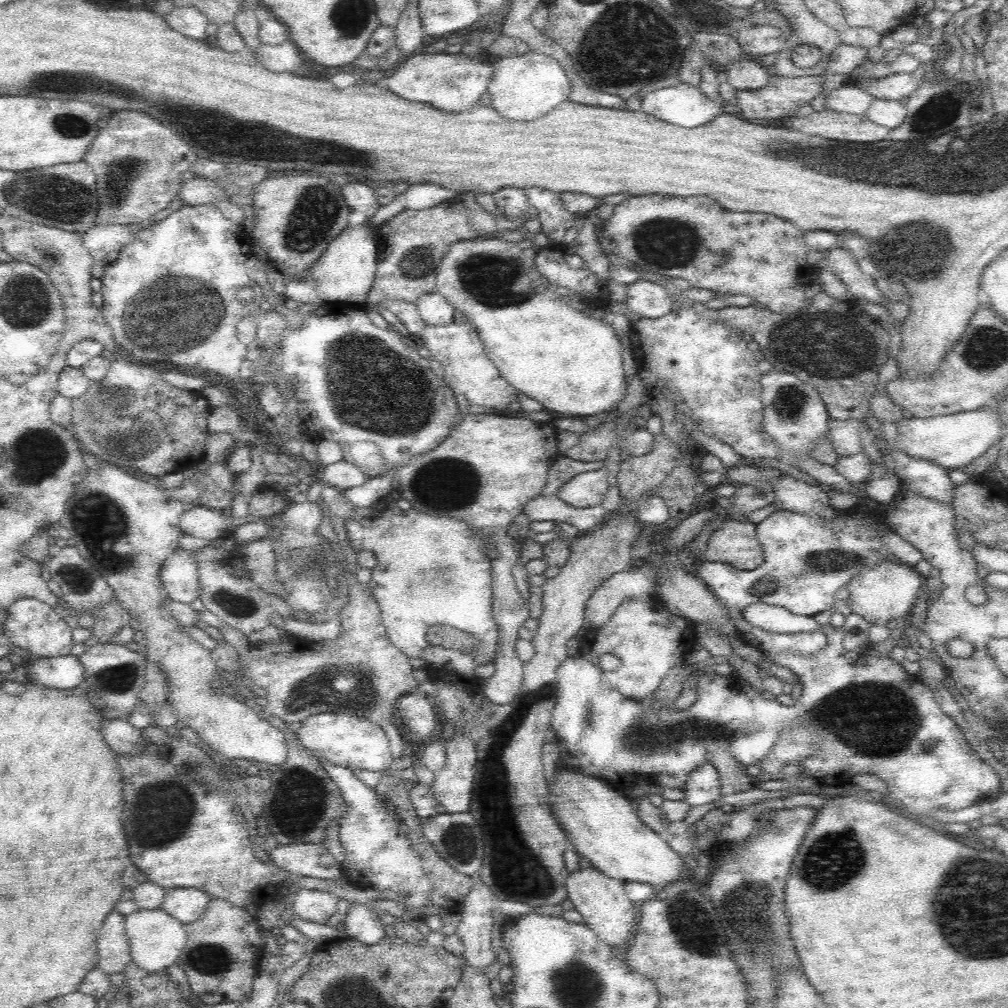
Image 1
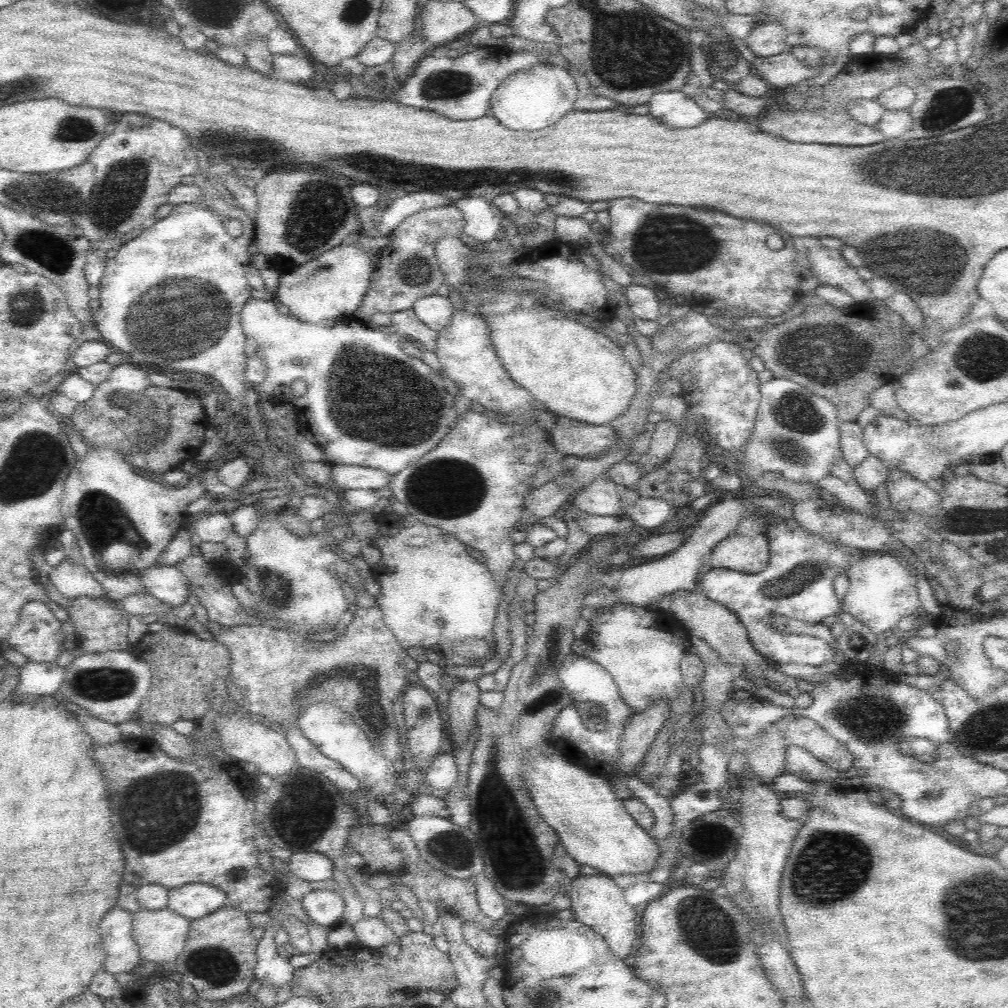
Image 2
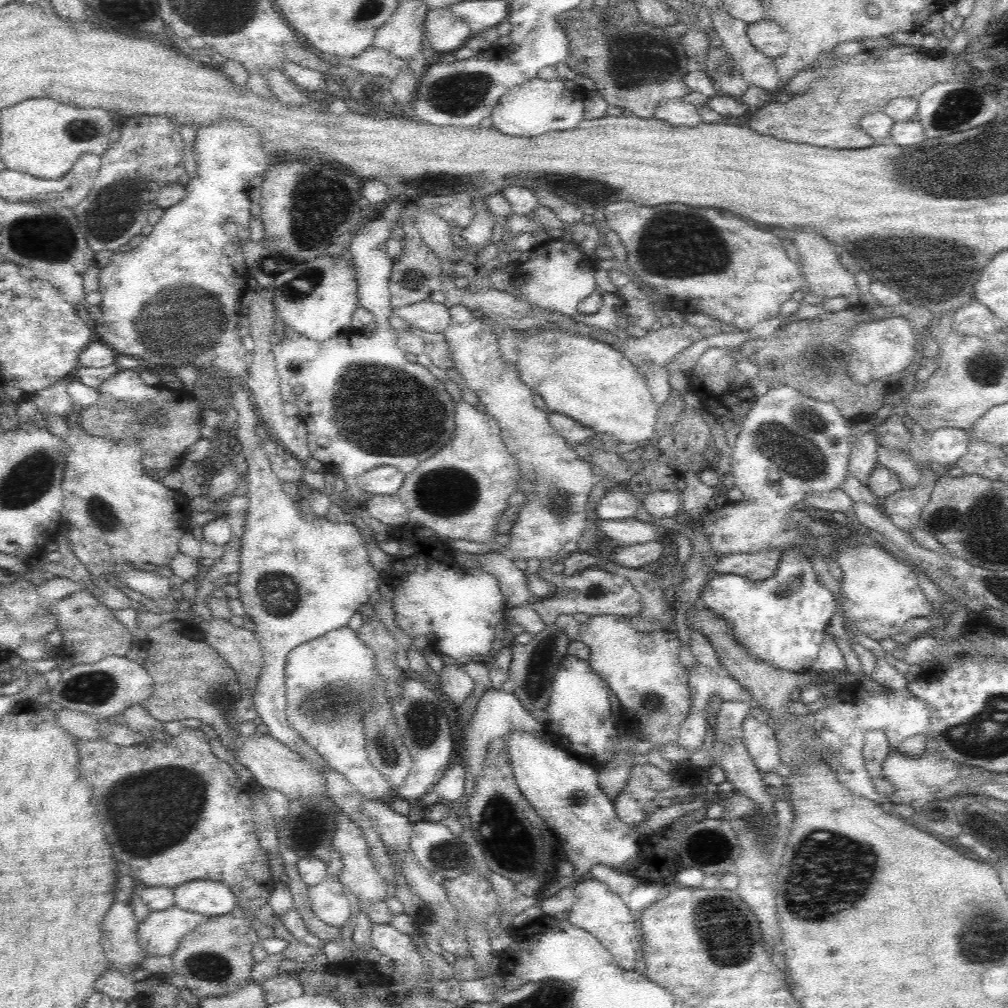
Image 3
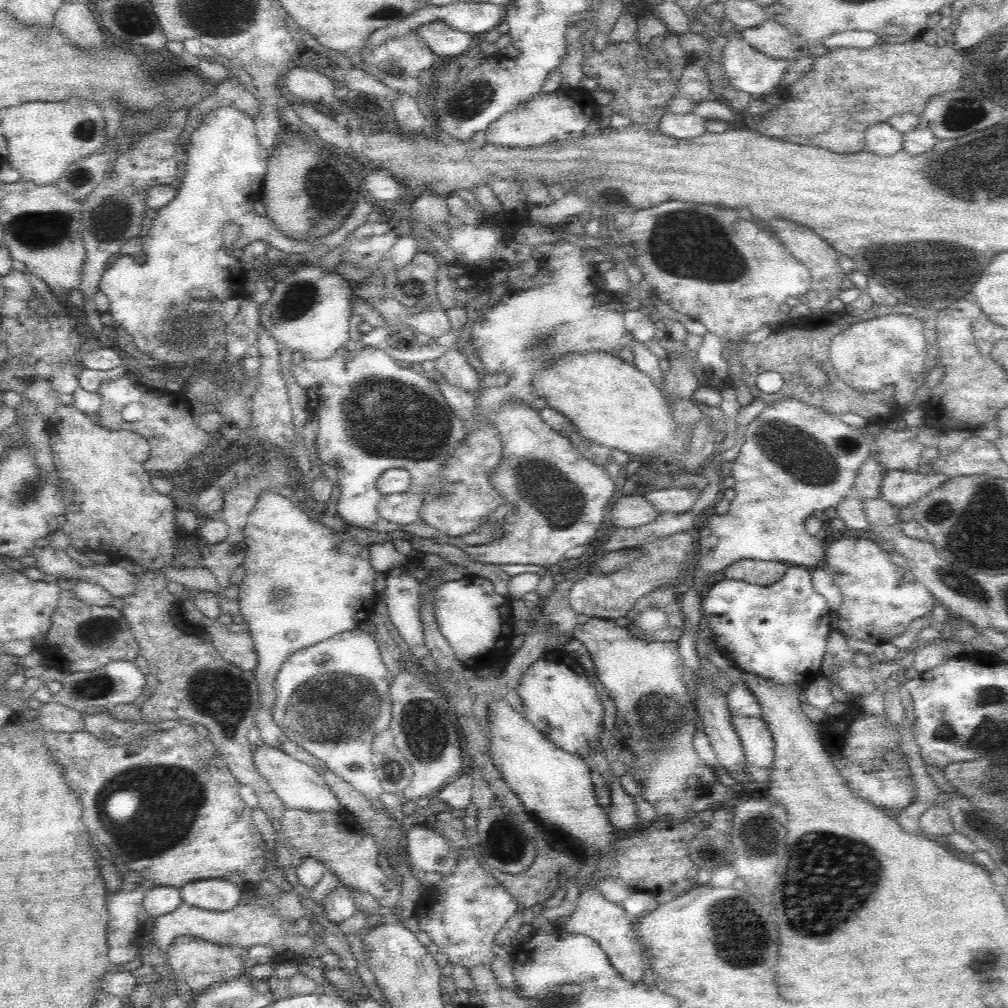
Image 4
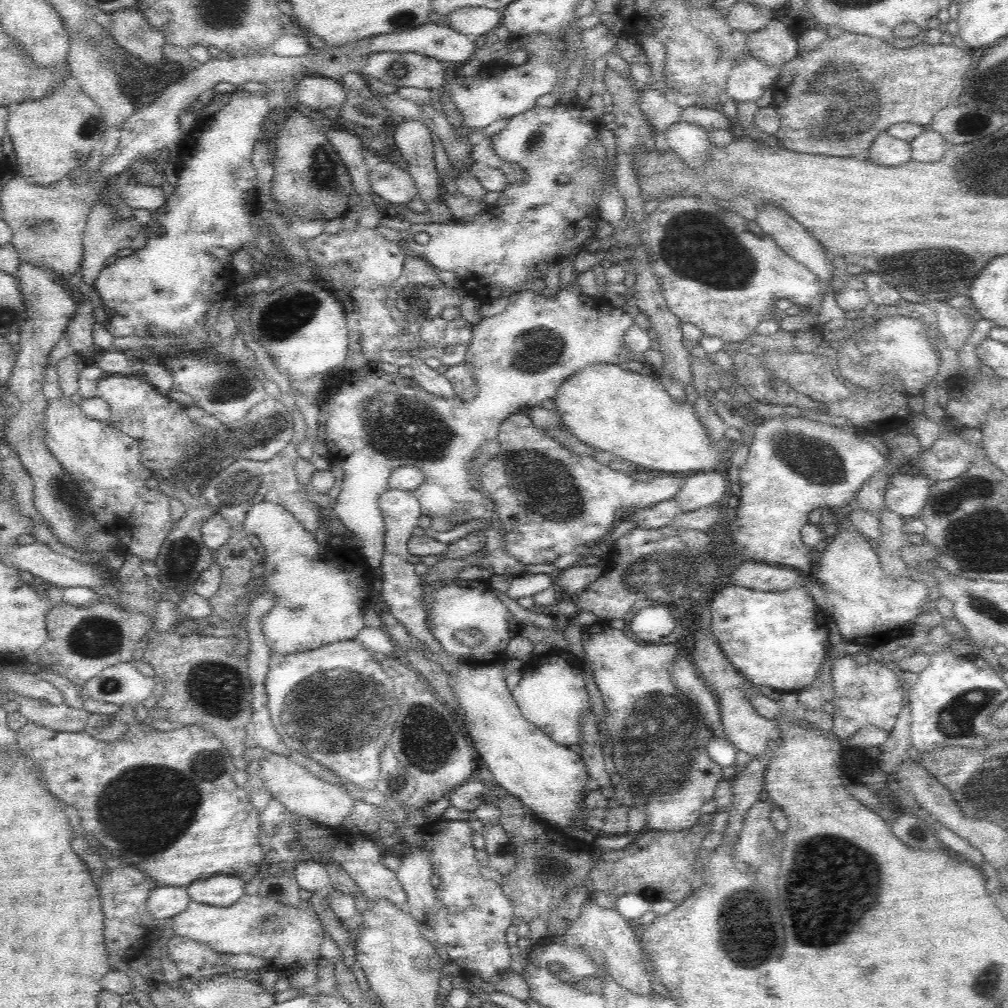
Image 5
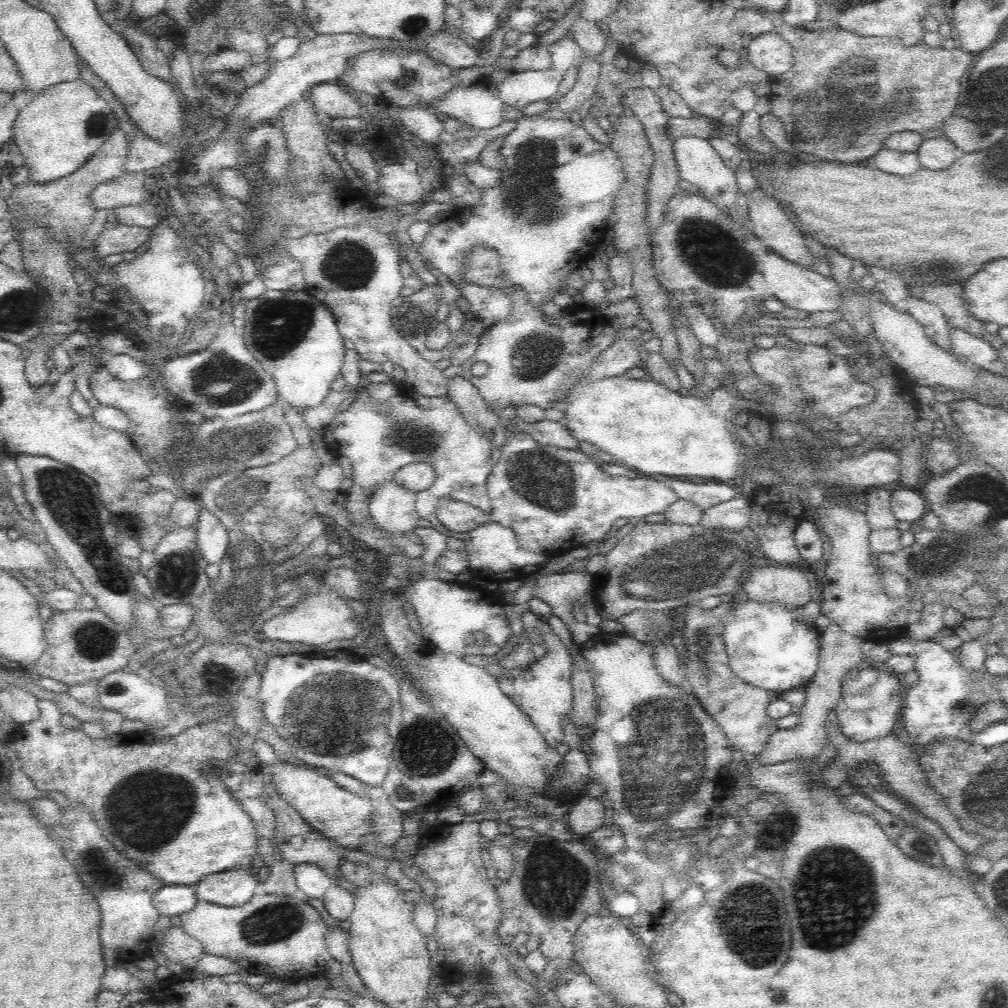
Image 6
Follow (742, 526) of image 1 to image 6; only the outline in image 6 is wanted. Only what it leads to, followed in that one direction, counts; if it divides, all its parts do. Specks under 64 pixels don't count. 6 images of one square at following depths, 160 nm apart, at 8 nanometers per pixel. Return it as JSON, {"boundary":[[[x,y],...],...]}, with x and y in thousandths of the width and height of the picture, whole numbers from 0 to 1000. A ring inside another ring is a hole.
{"boundary":[[[778,560],[746,565],[742,575],[736,577],[736,583],[743,595],[792,603],[811,592],[810,583],[802,578],[798,567]]]}

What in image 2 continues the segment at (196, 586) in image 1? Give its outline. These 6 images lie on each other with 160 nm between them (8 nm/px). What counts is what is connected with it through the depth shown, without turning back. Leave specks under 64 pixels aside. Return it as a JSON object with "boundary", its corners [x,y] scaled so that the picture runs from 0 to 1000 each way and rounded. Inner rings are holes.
{"boundary":[[[151,561],[141,569],[145,588],[169,602],[179,602],[188,593],[187,574],[177,561]]]}

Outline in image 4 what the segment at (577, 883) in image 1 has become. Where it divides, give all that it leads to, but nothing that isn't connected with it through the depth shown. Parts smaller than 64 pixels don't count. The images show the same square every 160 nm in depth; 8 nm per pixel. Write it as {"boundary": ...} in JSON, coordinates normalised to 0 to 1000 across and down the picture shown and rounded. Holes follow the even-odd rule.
{"boundary":[[[578,881],[573,888],[568,906],[560,913],[558,920],[563,926],[583,928],[591,933],[603,946],[603,951],[611,963],[615,964],[621,972],[635,974],[639,968],[639,954],[637,954],[637,935],[627,917],[627,910],[612,898],[599,892],[597,886],[589,881]]]}

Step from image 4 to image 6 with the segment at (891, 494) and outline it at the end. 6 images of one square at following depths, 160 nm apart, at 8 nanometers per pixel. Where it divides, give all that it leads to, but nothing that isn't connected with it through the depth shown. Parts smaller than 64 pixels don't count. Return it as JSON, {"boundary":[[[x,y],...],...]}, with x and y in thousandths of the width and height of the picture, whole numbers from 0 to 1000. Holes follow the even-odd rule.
{"boundary":[[[891,484],[884,492],[883,504],[892,517],[911,519],[920,508],[916,491],[903,484]]]}

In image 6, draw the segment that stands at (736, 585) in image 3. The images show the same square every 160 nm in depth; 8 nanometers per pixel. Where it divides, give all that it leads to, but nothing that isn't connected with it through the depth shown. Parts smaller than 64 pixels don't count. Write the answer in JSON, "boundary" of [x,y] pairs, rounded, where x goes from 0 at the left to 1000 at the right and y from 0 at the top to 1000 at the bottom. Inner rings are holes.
{"boundary":[[[736,587],[728,591],[728,604],[730,605],[722,613],[720,625],[718,625],[719,644],[728,670],[734,672],[734,675],[745,680],[746,683],[757,683],[768,687],[778,688],[792,681],[798,682],[813,661],[814,627],[810,624],[810,621],[793,617],[793,603],[790,601],[743,595]]]}

